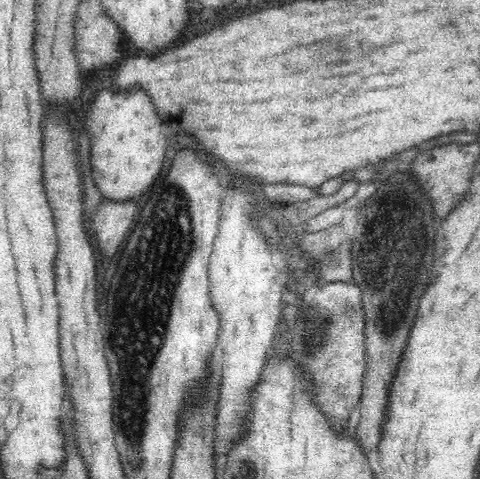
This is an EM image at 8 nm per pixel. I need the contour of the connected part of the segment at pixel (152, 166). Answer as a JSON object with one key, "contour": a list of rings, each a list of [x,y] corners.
{"contour":[[[100,90],[84,121],[90,142],[94,182],[102,199],[113,202],[138,200],[153,186],[165,162],[167,133],[151,97],[144,90]]]}

